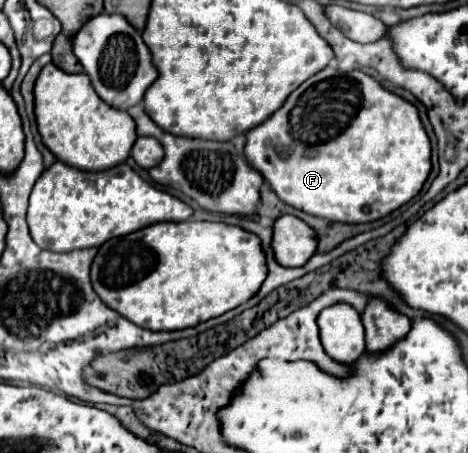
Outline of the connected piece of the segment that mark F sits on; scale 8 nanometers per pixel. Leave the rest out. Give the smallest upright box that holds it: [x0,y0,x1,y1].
[244,66,430,224]

